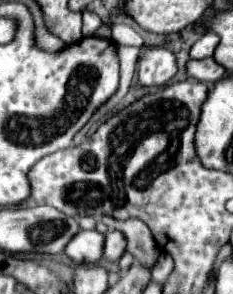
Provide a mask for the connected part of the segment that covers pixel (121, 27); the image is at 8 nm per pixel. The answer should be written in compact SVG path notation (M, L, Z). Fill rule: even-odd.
M114 23L114 25L112 25L112 33L114 33L114 41L116 41L118 45L134 45L134 47L144 45L144 39L142 39L130 25Z

